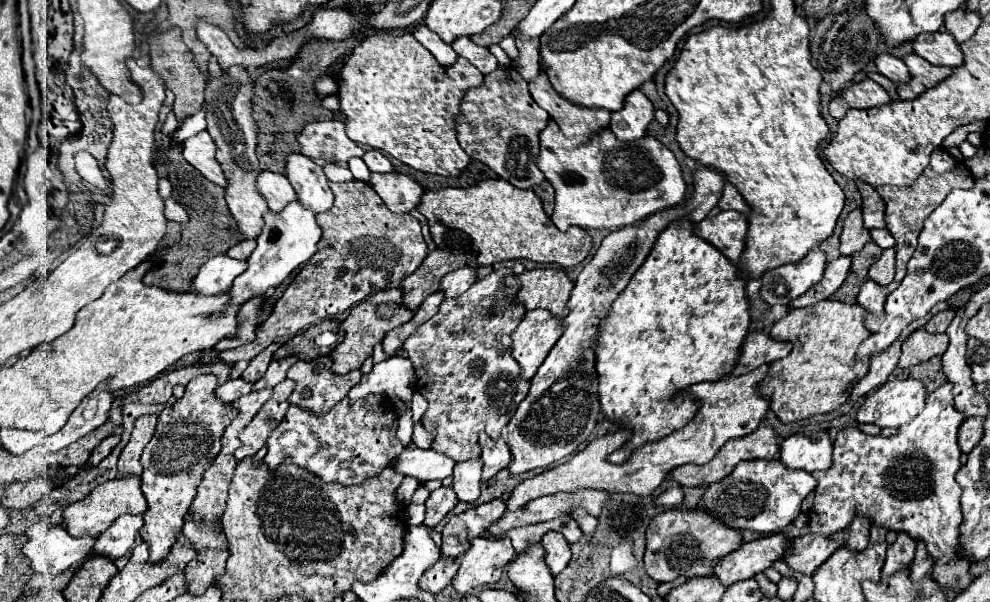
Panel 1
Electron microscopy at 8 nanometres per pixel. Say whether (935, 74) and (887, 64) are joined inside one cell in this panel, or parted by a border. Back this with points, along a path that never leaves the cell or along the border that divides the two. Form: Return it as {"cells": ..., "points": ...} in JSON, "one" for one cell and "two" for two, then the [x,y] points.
{"cells":"two","points":[[897,84],[908,83],[910,81],[909,68],[907,67],[907,65],[905,65],[905,62],[902,59]]}

